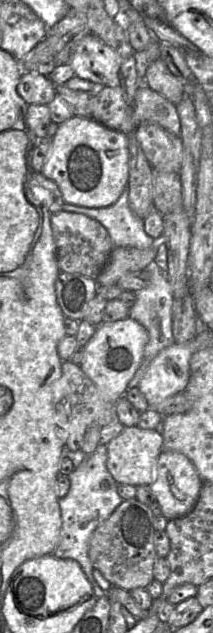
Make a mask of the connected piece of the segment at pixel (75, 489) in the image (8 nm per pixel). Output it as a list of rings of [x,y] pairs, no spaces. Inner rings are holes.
[[[99,444],[94,452],[85,457],[68,476],[70,489],[66,496],[58,500],[62,528],[60,541],[53,552],[57,558],[73,559],[80,564],[97,598],[108,596],[108,593],[101,589],[93,577],[94,568],[89,558],[89,539],[98,525],[106,520],[123,501],[118,494],[117,483],[108,471],[107,457],[106,446]]]

